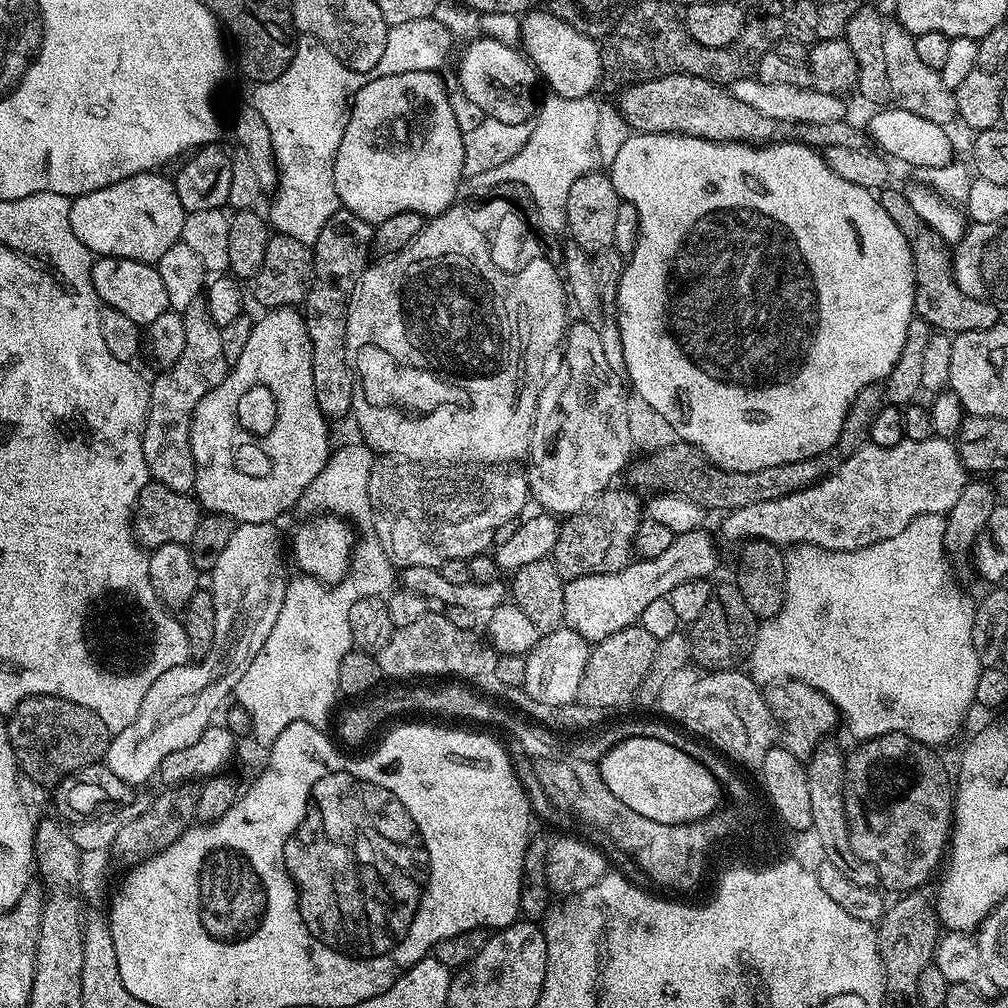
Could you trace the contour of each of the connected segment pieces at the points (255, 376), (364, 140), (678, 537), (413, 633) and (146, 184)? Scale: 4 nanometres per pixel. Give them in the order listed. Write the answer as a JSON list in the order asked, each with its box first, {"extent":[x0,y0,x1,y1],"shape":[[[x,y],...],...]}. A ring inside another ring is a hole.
[{"extent":[190,307,334,523],"shape":[[[295,307],[274,308],[263,313],[261,320],[257,319],[250,330],[250,339],[242,349],[238,362],[231,365],[228,376],[214,390],[210,390],[198,402],[198,406],[192,415],[190,422],[190,450],[194,454],[194,470],[196,471],[196,487],[194,495],[200,501],[201,509],[205,513],[217,512],[228,516],[234,522],[244,523],[266,523],[268,521],[279,521],[283,512],[295,509],[299,505],[302,494],[318,474],[326,466],[328,457],[333,451],[334,444],[328,441],[328,427],[330,421],[318,408],[318,398],[314,398],[314,370],[312,369],[312,347],[310,346],[310,334],[306,330],[306,322],[303,315]]]},{"extent":[332,70,465,225],"shape":[[[406,70],[406,74],[386,74],[385,76],[372,76],[371,78],[365,79],[363,86],[356,91],[356,95],[352,97],[350,101],[350,107],[348,110],[348,121],[346,122],[346,130],[342,134],[342,142],[338,146],[336,151],[336,157],[334,158],[334,170],[332,171],[332,177],[334,178],[334,190],[336,191],[339,203],[342,205],[343,211],[353,212],[358,214],[358,218],[362,218],[367,224],[377,225],[382,222],[386,222],[386,218],[394,218],[394,214],[402,214],[403,212],[417,212],[419,216],[425,218],[431,218],[442,214],[448,208],[451,208],[453,204],[457,203],[458,196],[456,191],[459,190],[460,184],[462,188],[462,181],[465,179],[464,175],[464,134],[462,130],[458,130],[458,122],[454,122],[454,110],[450,106],[450,88],[444,85],[444,80],[440,77],[439,71],[427,72],[426,70]]]},{"extent":[563,528,720,643],"shape":[[[703,528],[673,535],[669,549],[657,557],[629,561],[622,567],[577,576],[564,585],[563,616],[565,627],[596,643],[602,638],[639,623],[646,606],[654,599],[668,596],[681,582],[709,579],[720,561],[713,538]]]},{"extent":[378,615,497,687],"shape":[[[426,615],[411,626],[402,626],[393,632],[390,642],[378,653],[380,671],[394,678],[459,678],[473,685],[493,687],[496,684],[497,653],[491,647],[479,644],[472,632],[463,632],[444,615]],[[476,683],[476,684],[475,684]]]},{"extent":[70,171,186,264],"shape":[[[159,171],[139,172],[130,178],[126,178],[122,182],[114,182],[110,186],[106,186],[102,190],[94,190],[90,194],[82,194],[72,200],[72,209],[70,210],[70,226],[74,226],[74,234],[78,236],[78,242],[82,242],[82,246],[86,246],[92,251],[93,257],[113,256],[114,258],[130,258],[138,262],[146,262],[147,264],[155,264],[162,258],[162,254],[166,254],[166,250],[170,250],[170,246],[181,243],[180,235],[182,234],[182,226],[184,225],[184,217],[186,215],[182,202],[178,202],[178,190],[175,183],[171,179],[168,180]]]}]

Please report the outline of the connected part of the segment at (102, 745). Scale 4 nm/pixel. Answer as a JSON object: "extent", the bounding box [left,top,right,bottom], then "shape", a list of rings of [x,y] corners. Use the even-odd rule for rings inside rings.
{"extent":[6,696,112,786],"shape":[[[29,696],[20,700],[6,723],[7,736],[21,773],[49,786],[86,765],[103,761],[112,737],[106,722],[94,710],[60,696]]]}

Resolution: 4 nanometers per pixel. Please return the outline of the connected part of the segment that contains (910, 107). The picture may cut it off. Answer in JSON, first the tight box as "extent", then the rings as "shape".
{"extent":[882,22,957,126],"shape":[[[899,22],[885,23],[882,51],[886,57],[886,78],[890,78],[890,96],[895,107],[943,126],[948,126],[951,120],[957,119],[955,91],[944,85],[937,69],[926,66],[926,62],[918,58],[916,37],[907,32]]]}

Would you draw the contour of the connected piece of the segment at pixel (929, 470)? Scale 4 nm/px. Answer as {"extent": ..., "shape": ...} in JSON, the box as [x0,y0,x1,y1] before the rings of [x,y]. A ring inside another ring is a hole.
{"extent":[720,434,970,552],"shape":[[[935,434],[925,440],[905,438],[889,448],[865,442],[813,484],[780,498],[731,509],[720,524],[720,532],[726,539],[739,542],[760,540],[777,546],[814,544],[835,552],[849,552],[900,534],[918,516],[948,514],[956,508],[958,498],[969,483],[970,473],[958,458],[951,439]]]}

